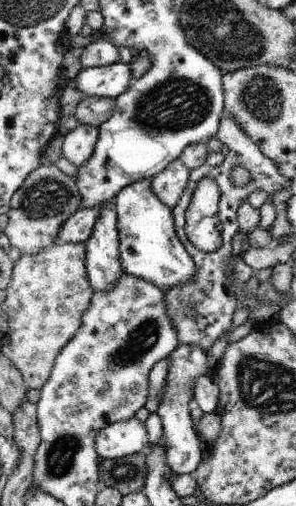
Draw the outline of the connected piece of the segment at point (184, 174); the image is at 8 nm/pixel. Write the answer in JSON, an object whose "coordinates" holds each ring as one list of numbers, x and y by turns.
{"coordinates":[[178,159,150,180,150,184,152,184,150,188,154,191,154,194,157,194,158,198,161,198,161,201,165,202,171,211,176,208,184,188,188,186,189,172,188,168,182,164,182,160]]}

